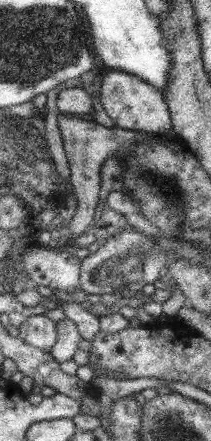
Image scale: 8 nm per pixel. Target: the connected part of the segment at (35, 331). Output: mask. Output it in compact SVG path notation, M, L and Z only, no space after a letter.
M42 314L27 317L17 329L21 340L46 353L58 340L54 322Z

